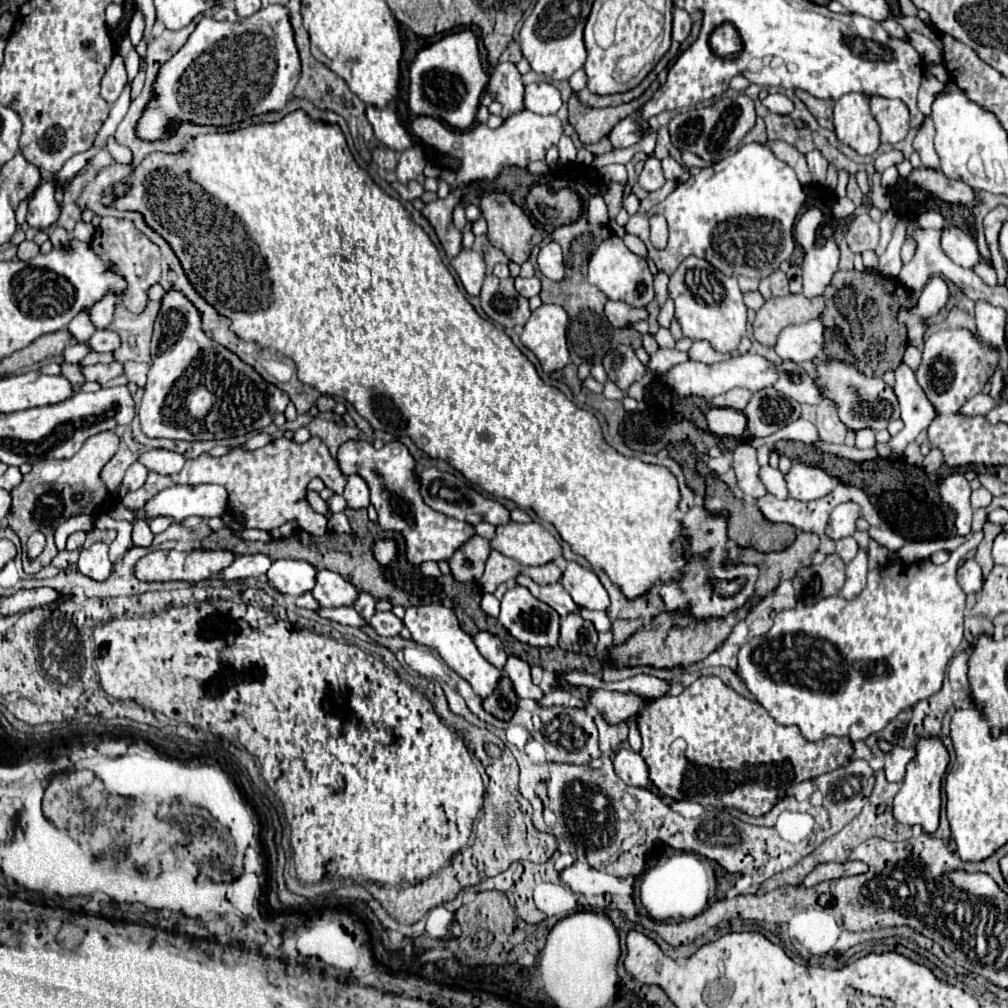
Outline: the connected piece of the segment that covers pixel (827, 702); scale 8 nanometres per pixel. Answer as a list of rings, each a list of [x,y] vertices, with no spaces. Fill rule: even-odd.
[[[982,530],[976,532],[969,540],[959,546],[956,550],[952,551],[949,556],[948,562],[937,566],[933,564],[929,558],[925,560],[919,560],[919,562],[893,562],[887,566],[887,576],[883,576],[883,568],[875,568],[875,570],[869,570],[869,576],[867,576],[867,586],[865,590],[855,596],[853,600],[845,600],[843,596],[829,596],[825,600],[819,600],[811,606],[795,606],[795,608],[789,608],[789,610],[781,610],[777,616],[775,616],[775,624],[773,628],[763,634],[763,636],[757,636],[757,638],[751,638],[745,646],[741,646],[739,650],[739,678],[747,684],[747,688],[751,690],[751,694],[757,698],[757,702],[769,712],[769,716],[777,722],[777,724],[783,724],[783,726],[797,726],[801,730],[801,734],[807,738],[807,740],[823,740],[827,736],[837,736],[837,738],[849,738],[851,742],[857,742],[857,740],[865,740],[867,736],[871,734],[877,734],[879,730],[883,730],[899,712],[915,706],[919,700],[923,698],[929,698],[933,694],[937,694],[941,690],[941,684],[943,684],[943,678],[945,678],[945,668],[947,668],[947,662],[949,658],[953,656],[955,648],[959,646],[961,638],[963,638],[963,616],[965,616],[965,592],[961,592],[961,586],[957,584],[955,580],[955,572],[957,572],[957,566],[963,555],[966,555],[969,551],[976,549],[983,539]]]

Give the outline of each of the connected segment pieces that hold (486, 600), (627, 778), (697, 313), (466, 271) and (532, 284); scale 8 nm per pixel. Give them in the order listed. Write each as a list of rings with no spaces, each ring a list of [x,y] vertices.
[[[483,594],[483,600],[481,600],[481,610],[493,618],[499,616],[499,600],[493,596],[493,594]]]
[[[619,750],[611,756],[615,774],[631,786],[649,786],[649,776],[647,776],[647,766],[643,762],[643,758],[639,756],[639,752],[633,750]]]
[[[689,256],[685,258],[669,282],[669,294],[675,300],[675,318],[679,320],[683,334],[691,340],[707,340],[715,352],[733,354],[745,336],[747,306],[735,278],[727,278],[713,270],[709,262]]]
[[[461,250],[455,258],[451,258],[451,266],[459,274],[459,280],[465,286],[465,290],[471,296],[479,296],[485,278],[483,256],[475,250]]]
[[[537,276],[533,278],[515,278],[515,288],[521,296],[525,298],[531,298],[531,296],[537,296],[541,292],[541,280]]]

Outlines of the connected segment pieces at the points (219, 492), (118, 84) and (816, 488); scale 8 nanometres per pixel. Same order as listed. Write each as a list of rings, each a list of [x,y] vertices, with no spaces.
[[[199,484],[199,486],[173,486],[159,492],[145,506],[149,518],[169,516],[177,522],[187,516],[199,516],[203,520],[221,516],[229,508],[229,494],[217,484]]]
[[[115,54],[111,66],[107,68],[107,72],[105,72],[103,80],[101,80],[101,96],[109,104],[113,104],[119,98],[125,82],[127,82],[127,72],[125,72],[123,58],[121,58],[121,54]]]
[[[793,462],[785,474],[789,496],[795,500],[817,500],[829,494],[835,486],[835,478],[817,466],[807,466],[803,462]]]

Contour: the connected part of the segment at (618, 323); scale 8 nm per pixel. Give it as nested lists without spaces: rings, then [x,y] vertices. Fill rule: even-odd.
[[[607,302],[605,316],[615,328],[623,328],[639,320],[647,320],[649,312],[645,308],[629,308],[629,304],[625,302]]]

